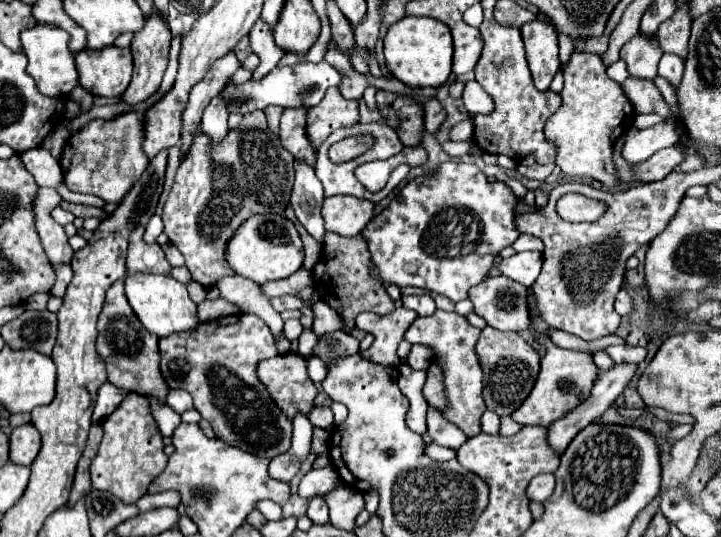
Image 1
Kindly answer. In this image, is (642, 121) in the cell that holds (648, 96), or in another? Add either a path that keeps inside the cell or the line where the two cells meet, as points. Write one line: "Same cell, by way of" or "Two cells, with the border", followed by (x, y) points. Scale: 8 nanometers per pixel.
Two cells, with the border (635, 115), (656, 113), (660, 116), (663, 116), (666, 119)

